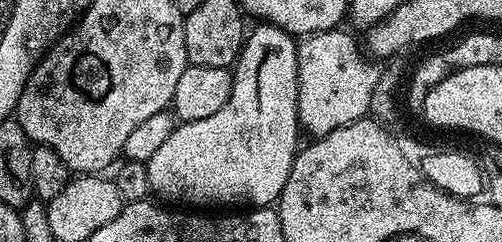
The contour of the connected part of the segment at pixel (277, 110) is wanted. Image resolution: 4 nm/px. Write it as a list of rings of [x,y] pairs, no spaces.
[[[257,24],[254,30],[252,27],[248,31],[245,46],[231,70],[233,87],[227,104],[223,104],[219,112],[207,116],[207,120],[174,125],[171,136],[167,136],[166,143],[147,164],[151,176],[151,191],[154,195],[158,194],[158,199],[166,198],[161,200],[169,204],[180,204],[185,208],[269,208],[280,199],[299,149],[297,47],[294,35],[272,24]]]

